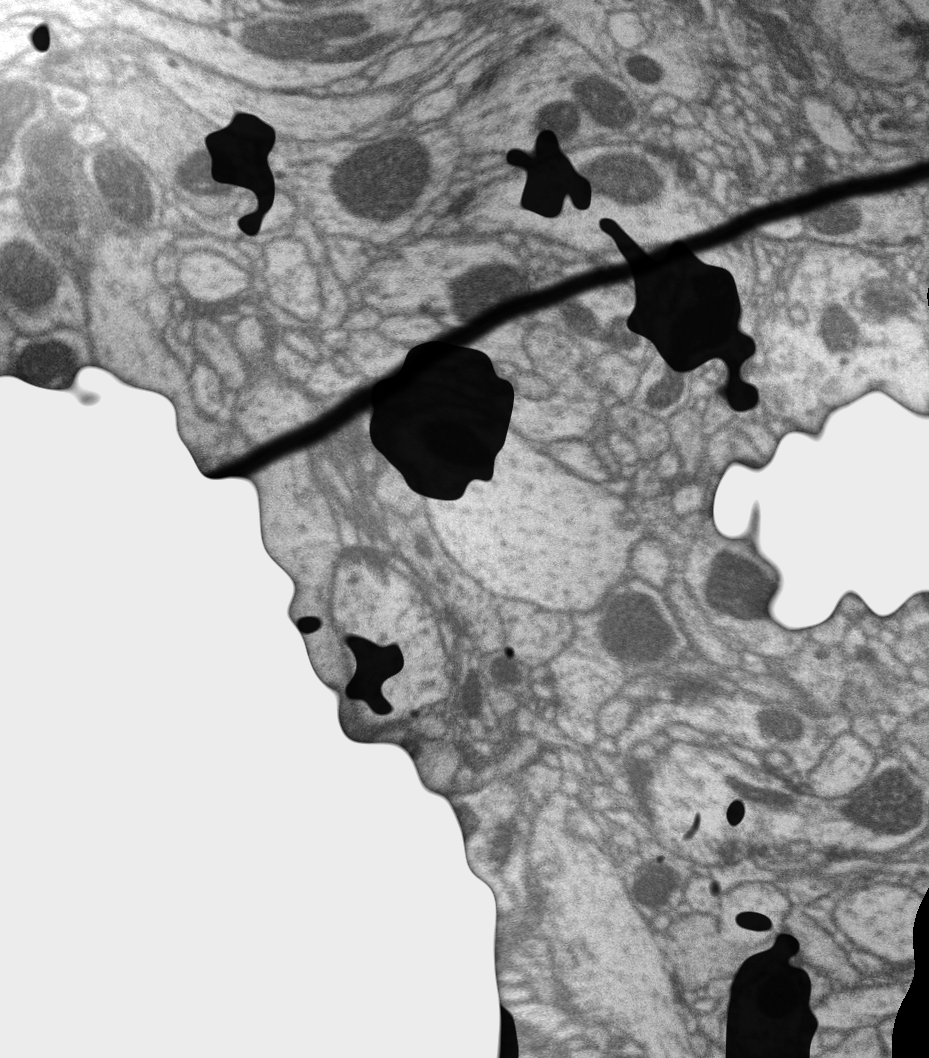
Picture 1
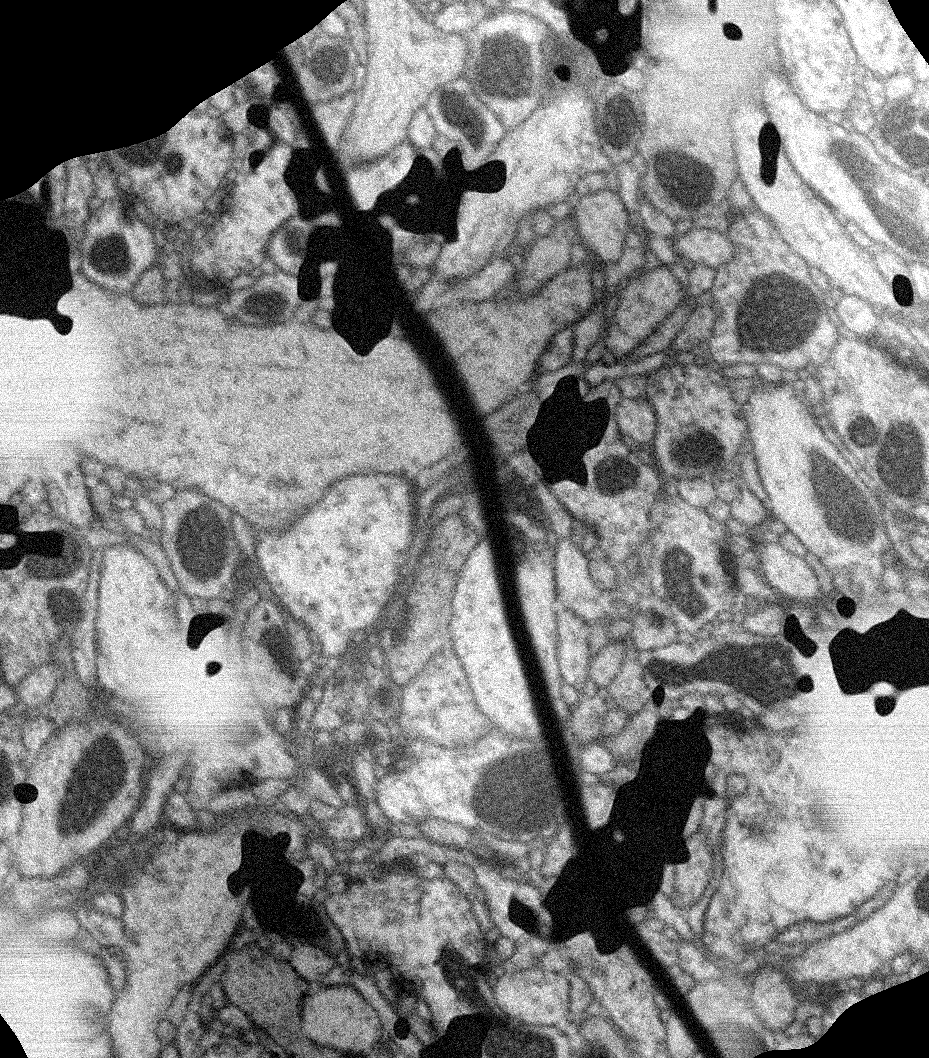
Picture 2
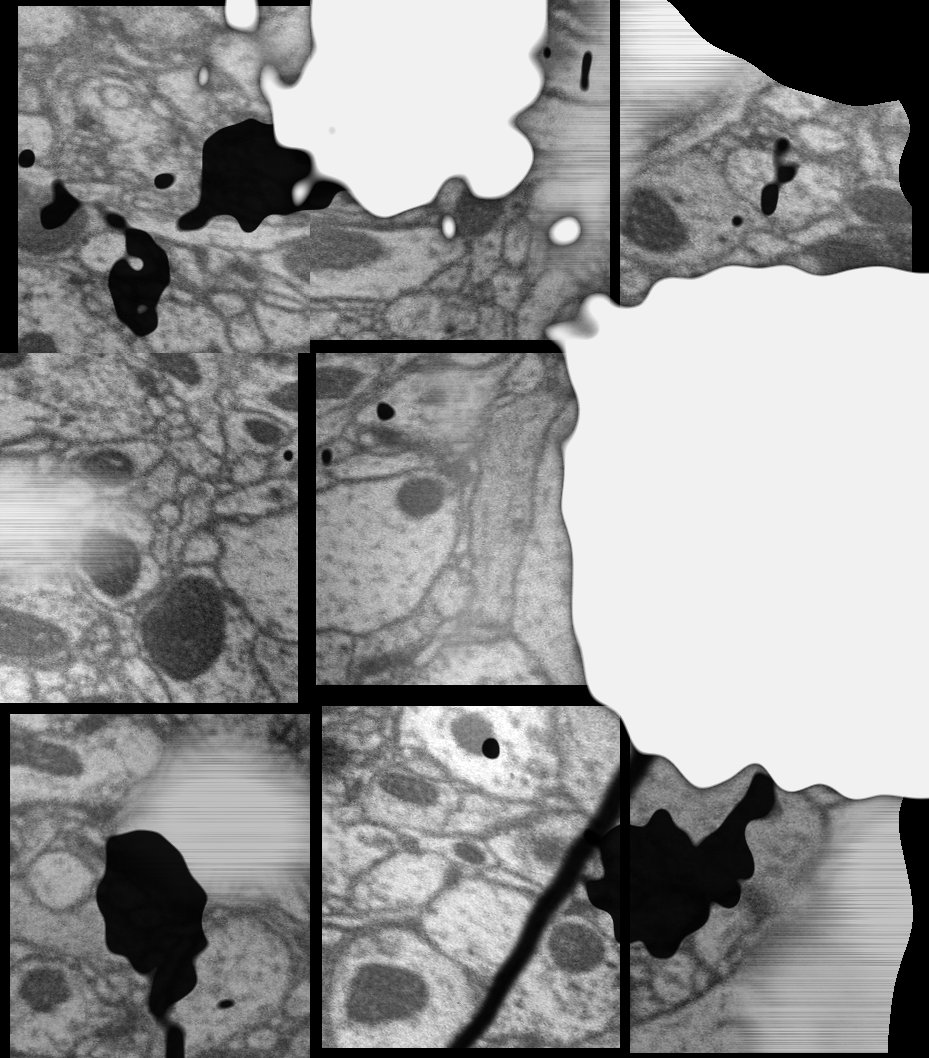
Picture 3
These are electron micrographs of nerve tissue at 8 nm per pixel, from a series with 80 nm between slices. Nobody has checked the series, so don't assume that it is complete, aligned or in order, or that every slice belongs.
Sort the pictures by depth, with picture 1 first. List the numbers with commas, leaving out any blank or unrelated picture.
1, 2, 3

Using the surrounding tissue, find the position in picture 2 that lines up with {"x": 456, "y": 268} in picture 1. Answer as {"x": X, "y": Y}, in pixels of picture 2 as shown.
{"x": 710, "y": 417}

